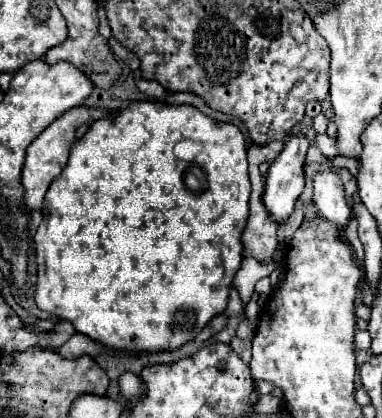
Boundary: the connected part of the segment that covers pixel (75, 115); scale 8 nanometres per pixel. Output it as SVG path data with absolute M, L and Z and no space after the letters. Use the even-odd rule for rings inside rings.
M78 106L68 110L64 116L60 116L58 120L54 120L26 150L26 162L24 162L24 170L22 170L22 188L24 188L24 204L30 210L42 210L42 202L44 202L44 194L50 186L50 182L60 176L62 168L68 162L68 154L70 154L70 144L76 140L76 128L82 122L92 122L96 118L102 116L110 116L112 112L106 112L102 108L88 108L88 106ZM66 126L72 126L72 132L68 132Z

